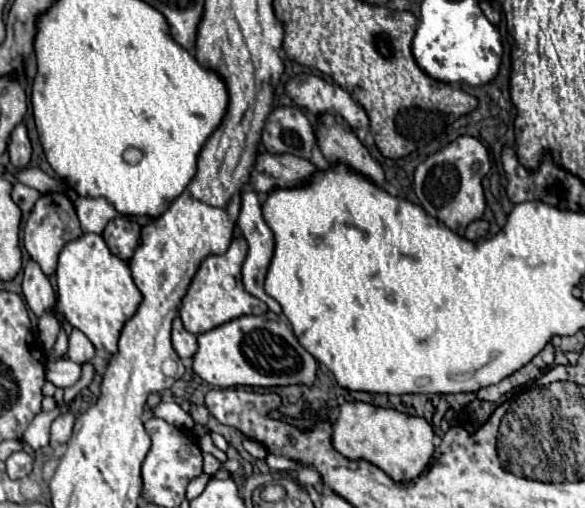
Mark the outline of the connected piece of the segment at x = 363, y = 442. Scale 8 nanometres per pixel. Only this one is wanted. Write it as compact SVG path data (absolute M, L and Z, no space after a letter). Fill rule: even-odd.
M343 403L333 425L333 449L347 459L365 459L385 471L393 481L413 481L431 461L433 431L425 419L399 415L399 411L367 405Z

